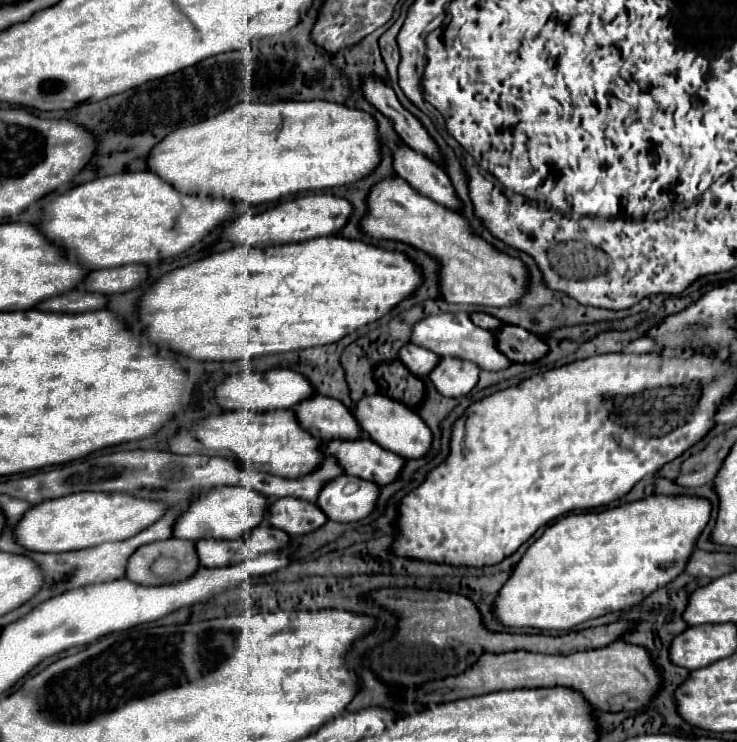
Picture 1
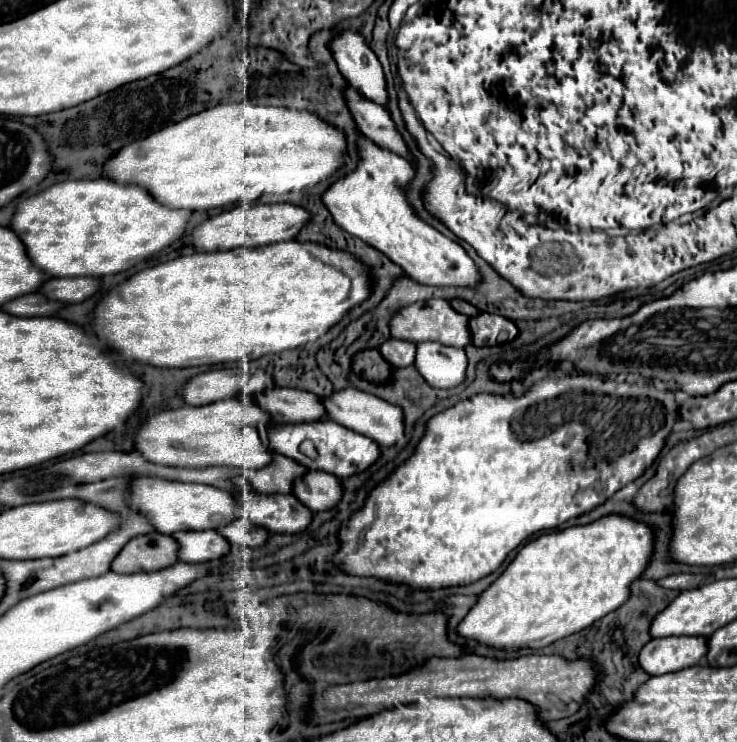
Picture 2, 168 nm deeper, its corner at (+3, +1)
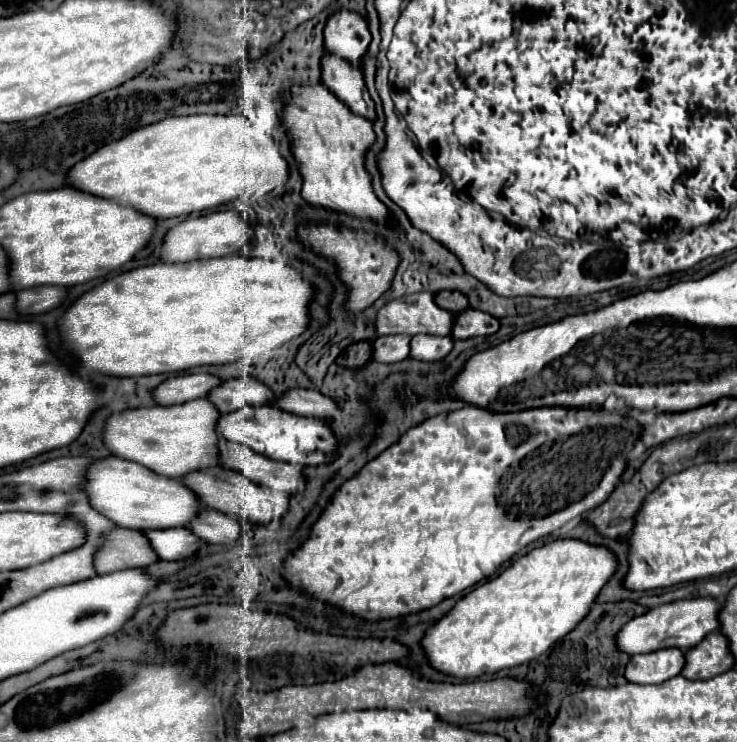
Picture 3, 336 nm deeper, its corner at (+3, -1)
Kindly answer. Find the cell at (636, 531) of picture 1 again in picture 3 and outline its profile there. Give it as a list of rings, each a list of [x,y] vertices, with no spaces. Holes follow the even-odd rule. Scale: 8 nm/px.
[[[560,539],[544,547],[532,549],[528,555],[514,561],[498,577],[478,585],[474,591],[466,593],[456,605],[434,625],[430,625],[420,641],[424,655],[432,669],[458,677],[458,679],[476,679],[482,675],[494,675],[502,669],[518,667],[542,655],[558,637],[564,637],[586,617],[594,599],[598,597],[604,583],[616,571],[616,557],[606,547],[588,545],[574,539]]]

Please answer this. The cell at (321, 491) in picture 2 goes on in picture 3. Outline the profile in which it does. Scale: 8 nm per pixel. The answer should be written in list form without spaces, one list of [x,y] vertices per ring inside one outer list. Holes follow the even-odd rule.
[[[226,439],[218,443],[218,449],[220,449],[222,465],[226,469],[240,471],[252,483],[258,483],[288,495],[304,489],[304,477],[300,473],[300,467],[296,465],[272,461],[268,457],[252,453],[252,449],[244,445],[238,445]]]

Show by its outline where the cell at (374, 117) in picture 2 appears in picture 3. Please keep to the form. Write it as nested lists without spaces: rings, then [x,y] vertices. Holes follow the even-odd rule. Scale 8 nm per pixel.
[[[324,49],[324,55],[320,59],[320,69],[322,69],[322,83],[332,89],[332,93],[344,101],[346,105],[350,105],[350,109],[354,109],[354,113],[362,115],[362,117],[370,117],[374,121],[376,113],[374,113],[374,101],[368,95],[368,89],[364,85],[364,77],[360,67],[344,61],[342,57],[328,53]]]

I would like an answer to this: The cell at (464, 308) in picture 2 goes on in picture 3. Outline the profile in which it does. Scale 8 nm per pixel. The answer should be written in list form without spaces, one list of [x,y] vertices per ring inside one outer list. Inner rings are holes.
[[[440,291],[434,295],[434,301],[450,313],[460,313],[460,311],[468,309],[468,299],[458,291]]]

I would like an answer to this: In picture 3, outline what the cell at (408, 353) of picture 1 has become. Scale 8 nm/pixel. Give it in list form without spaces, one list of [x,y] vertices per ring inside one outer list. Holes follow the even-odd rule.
[[[384,335],[372,341],[372,361],[396,363],[406,359],[410,353],[410,337],[406,335]]]

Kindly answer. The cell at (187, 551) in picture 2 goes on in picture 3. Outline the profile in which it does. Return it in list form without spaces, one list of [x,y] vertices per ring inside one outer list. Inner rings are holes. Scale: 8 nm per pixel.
[[[176,527],[176,529],[148,529],[148,531],[144,531],[144,535],[148,537],[154,553],[160,559],[166,559],[166,561],[186,559],[186,557],[198,553],[200,547],[204,545],[202,541],[194,539],[188,533],[188,529],[184,529],[184,527]]]

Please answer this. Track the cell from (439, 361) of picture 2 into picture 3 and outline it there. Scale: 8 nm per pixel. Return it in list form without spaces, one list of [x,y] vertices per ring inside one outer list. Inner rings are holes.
[[[414,335],[410,339],[410,357],[420,361],[438,361],[452,349],[450,337],[438,335]]]

